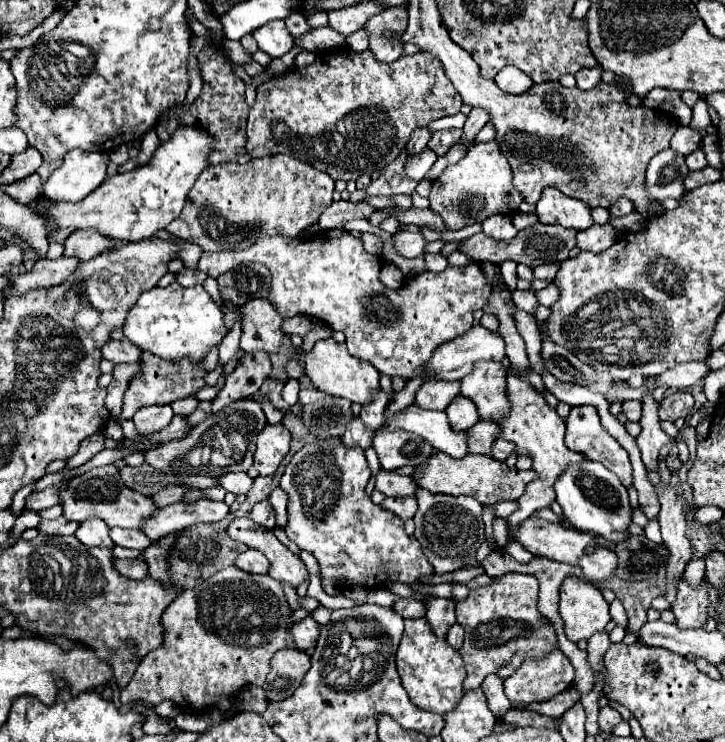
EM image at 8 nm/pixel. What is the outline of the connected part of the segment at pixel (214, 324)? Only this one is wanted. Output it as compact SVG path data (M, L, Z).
M176 282L166 288L156 286L144 292L130 308L122 330L132 344L152 352L162 360L188 358L190 362L204 362L208 352L220 346L228 334L224 326L224 312L204 290L204 286L196 284L190 288L182 288Z

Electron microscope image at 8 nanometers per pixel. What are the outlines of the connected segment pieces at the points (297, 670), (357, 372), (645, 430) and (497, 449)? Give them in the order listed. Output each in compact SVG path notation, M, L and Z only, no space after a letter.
M284 648L278 650L270 660L270 674L264 682L266 698L272 700L286 700L294 694L294 690L300 686L304 674L310 668L310 658L306 652L298 648Z
M332 338L318 340L312 348L312 352L306 354L304 364L306 364L306 376L312 380L314 388L322 390L326 394L348 398L350 402L358 402L358 404L368 404L368 402L372 402L374 392L380 390L378 370L372 364L366 364L366 362L350 356L346 350L346 344L334 342Z
M648 392L642 400L642 420L640 420L642 432L636 438L640 450L642 450L642 460L646 468L658 470L660 464L660 448L666 444L676 442L676 438L670 438L662 428L660 428L660 418L658 418L658 404L652 400L652 392Z
M496 440L496 444L494 444L494 448L492 448L492 454L490 456L494 456L494 458L498 458L498 460L506 460L510 454L514 454L514 444L512 442L506 442L506 440Z

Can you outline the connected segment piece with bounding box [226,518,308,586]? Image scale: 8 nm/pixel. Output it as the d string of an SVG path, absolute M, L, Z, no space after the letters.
M236 518L230 522L226 534L240 542L246 544L248 548L260 550L272 566L272 578L274 580L284 580L292 586L298 586L300 582L308 580L306 566L296 554L292 554L276 536L272 530L262 528L260 524L254 524L248 518Z

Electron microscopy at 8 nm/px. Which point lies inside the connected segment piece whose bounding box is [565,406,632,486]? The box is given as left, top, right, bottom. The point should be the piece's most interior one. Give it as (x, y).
(584, 433)

